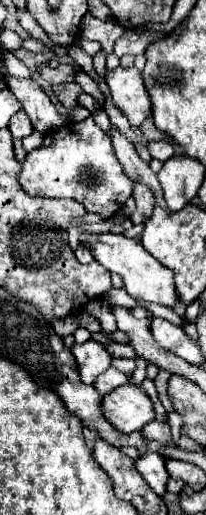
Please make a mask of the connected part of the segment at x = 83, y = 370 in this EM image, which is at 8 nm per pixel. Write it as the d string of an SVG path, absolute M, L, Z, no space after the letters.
M92 338L84 344L74 344L70 352L76 358L80 380L84 384L92 384L98 374L110 368L110 362L112 362L112 356L106 352L106 348Z

